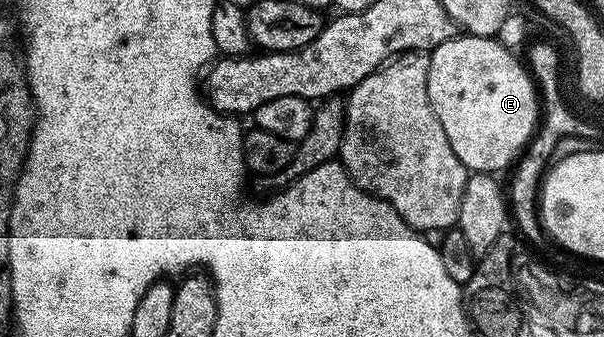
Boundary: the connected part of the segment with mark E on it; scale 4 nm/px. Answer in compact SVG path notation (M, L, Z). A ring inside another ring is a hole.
M466 33L438 44L427 58L428 103L432 105L432 115L436 117L440 131L448 141L452 157L469 172L497 172L496 170L503 166L511 167L521 151L528 146L536 130L536 118L538 122L542 114L537 83L531 73L528 75L524 71L525 63L520 63L516 59L519 57L513 51L502 48L502 44L496 41L495 37L480 38L476 34Z

